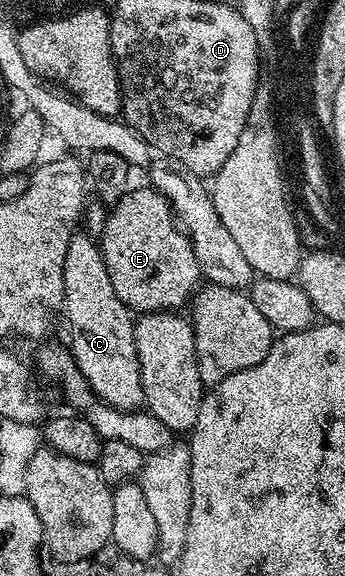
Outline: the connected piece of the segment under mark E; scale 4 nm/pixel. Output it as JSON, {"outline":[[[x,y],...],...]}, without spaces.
{"outline":[[[129,188],[128,192],[122,195],[122,199],[118,199],[115,205],[111,206],[106,219],[106,229],[98,238],[98,244],[106,263],[106,271],[110,275],[110,283],[114,283],[118,299],[122,299],[122,303],[133,314],[183,310],[183,305],[185,308],[191,302],[192,294],[201,284],[201,271],[190,237],[177,224],[172,203],[154,188]]]}

